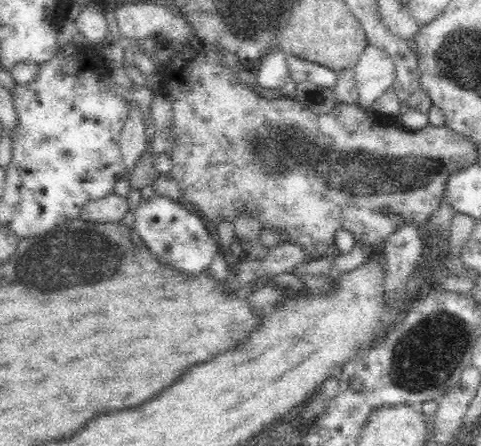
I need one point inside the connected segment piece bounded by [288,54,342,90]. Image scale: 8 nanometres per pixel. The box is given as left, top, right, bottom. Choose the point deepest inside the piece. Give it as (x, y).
(302, 70)

